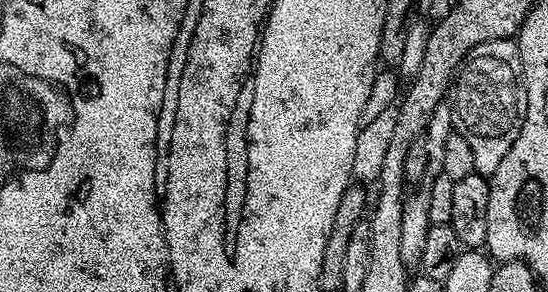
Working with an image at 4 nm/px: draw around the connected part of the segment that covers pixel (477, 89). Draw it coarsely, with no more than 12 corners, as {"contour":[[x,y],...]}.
{"contour":[[518,41],[477,44],[449,94],[453,130],[490,176],[526,103]]}

